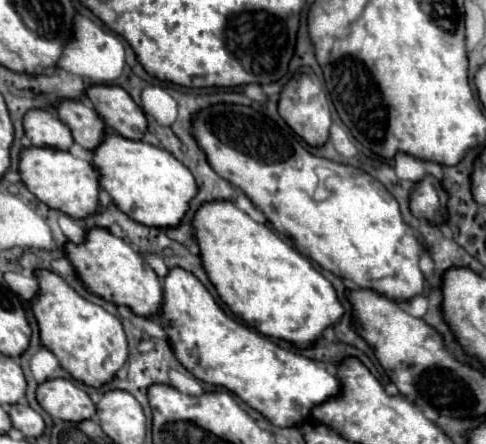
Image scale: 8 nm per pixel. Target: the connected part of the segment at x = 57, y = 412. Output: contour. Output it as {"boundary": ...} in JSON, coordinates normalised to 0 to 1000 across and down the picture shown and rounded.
{"boundary":[[[109,851],[80,865],[76,901],[109,946],[171,950],[200,937],[200,914],[183,887],[138,851]]]}

